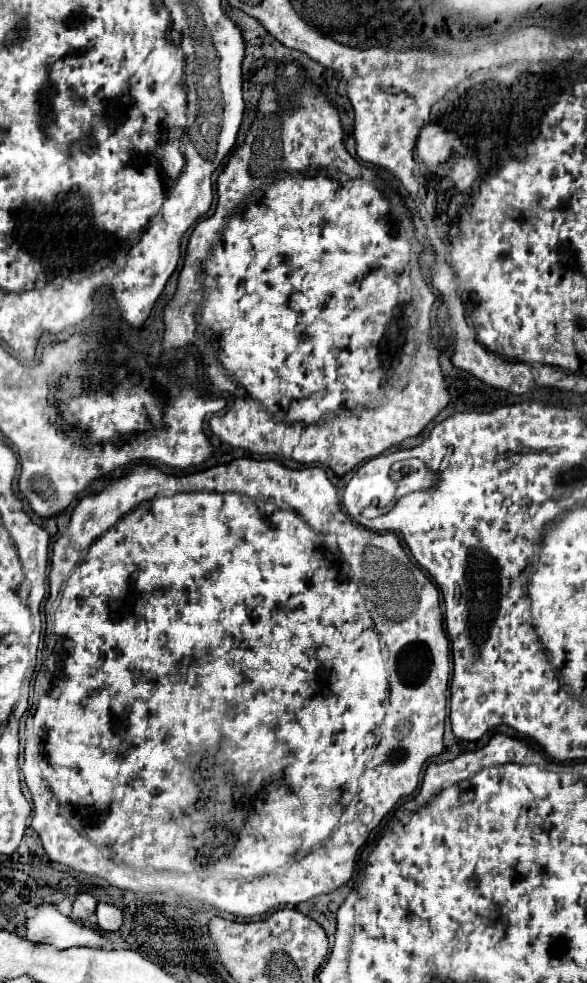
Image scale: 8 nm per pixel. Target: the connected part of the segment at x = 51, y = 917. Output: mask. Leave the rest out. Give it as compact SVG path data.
M53 904L37 906L35 916L27 920L27 940L45 942L59 950L89 946L89 948L111 948L109 940L89 926L63 916Z

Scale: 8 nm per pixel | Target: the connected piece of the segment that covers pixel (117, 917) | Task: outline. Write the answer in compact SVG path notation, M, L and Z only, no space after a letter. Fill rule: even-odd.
M99 904L97 906L97 926L103 932L113 932L119 930L123 924L123 914L117 906L113 904Z

